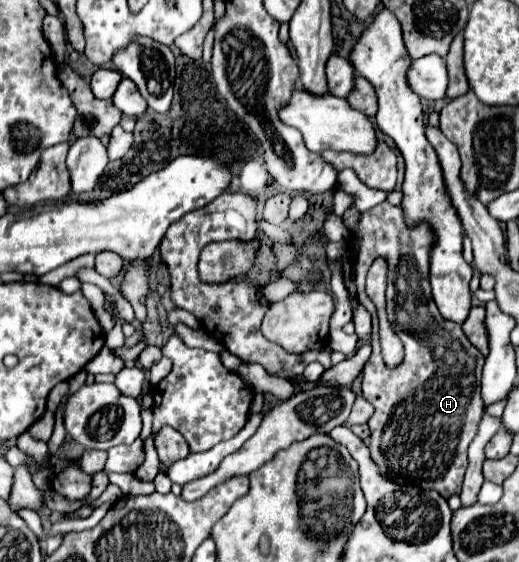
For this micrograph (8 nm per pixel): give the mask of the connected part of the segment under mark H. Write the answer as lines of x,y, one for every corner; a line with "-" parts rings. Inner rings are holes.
383,202
361,214
359,226
351,236
361,238
355,270
357,299
373,316
373,354
363,370
363,396
375,406
375,414
367,422
371,430
371,460
385,478
391,478
397,484
415,484
421,490
437,490
443,498
449,498
461,492
467,468
467,446
473,440
477,422
483,414
481,368
485,358
465,338
459,324
441,322
441,318
435,316
437,312
431,310
431,302
419,302
417,306
417,280
421,280
419,276
429,274
429,230
425,230
425,226
405,230
401,208
-
377,256
383,256
389,262
387,316
405,346
405,360
393,370
387,368
381,358
377,312
365,294
367,272
371,260
-
429,322
433,328
429,334
431,338
427,336

